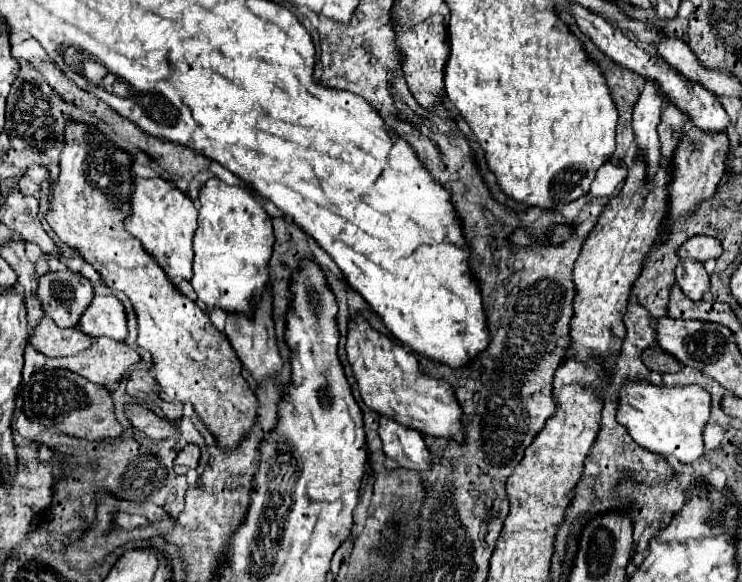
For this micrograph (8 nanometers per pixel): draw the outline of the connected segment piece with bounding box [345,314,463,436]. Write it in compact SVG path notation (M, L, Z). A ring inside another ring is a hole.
M361 314L349 320L345 350L357 378L361 398L371 410L395 418L419 432L427 432L429 436L463 436L463 426L459 424L459 404L453 396L453 388L443 380L425 376L411 352L385 334L373 330Z

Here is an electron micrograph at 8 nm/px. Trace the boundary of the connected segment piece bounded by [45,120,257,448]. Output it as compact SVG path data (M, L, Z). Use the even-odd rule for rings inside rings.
M67 120L65 136L63 136L63 150L59 156L59 178L51 184L49 194L49 210L45 214L47 224L59 236L63 244L77 250L79 256L89 262L101 276L103 286L125 292L133 304L137 316L137 346L145 348L153 356L153 376L157 382L157 396L167 402L193 402L195 412L203 418L207 428L215 434L221 448L235 448L241 436L253 426L257 396L249 382L241 374L241 362L235 356L227 336L219 332L211 322L209 316L187 296L183 296L165 276L165 272L155 264L155 260L145 254L143 246L125 230L125 218L131 214L131 188L133 188L133 174L131 174L133 156L121 150L115 142L111 142L101 130L95 126Z

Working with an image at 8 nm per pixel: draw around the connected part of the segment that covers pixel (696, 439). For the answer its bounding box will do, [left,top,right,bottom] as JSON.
[617,378,709,462]

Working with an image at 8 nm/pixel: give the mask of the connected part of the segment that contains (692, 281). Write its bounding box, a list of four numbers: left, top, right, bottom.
[675,260,711,300]

